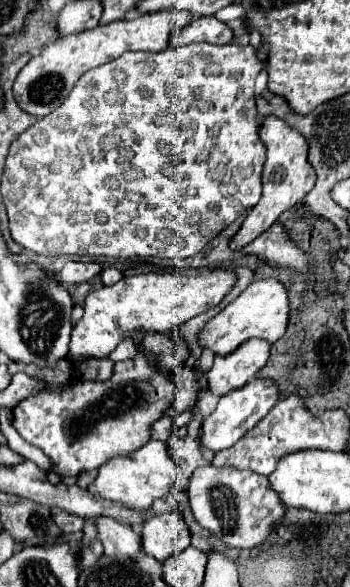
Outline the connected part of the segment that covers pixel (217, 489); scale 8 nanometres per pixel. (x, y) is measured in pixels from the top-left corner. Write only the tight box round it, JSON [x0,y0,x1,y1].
[187,464,285,548]

